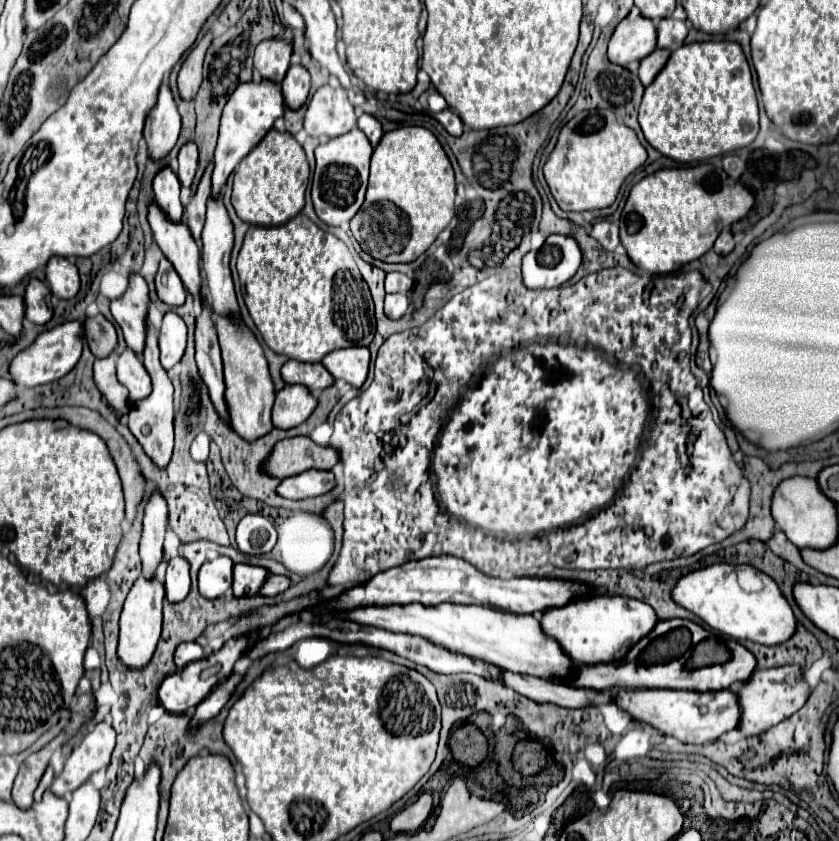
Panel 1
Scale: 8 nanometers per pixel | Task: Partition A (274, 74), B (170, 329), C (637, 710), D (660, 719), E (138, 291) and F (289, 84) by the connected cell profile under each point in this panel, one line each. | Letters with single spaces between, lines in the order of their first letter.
A
B
C D
E
F

